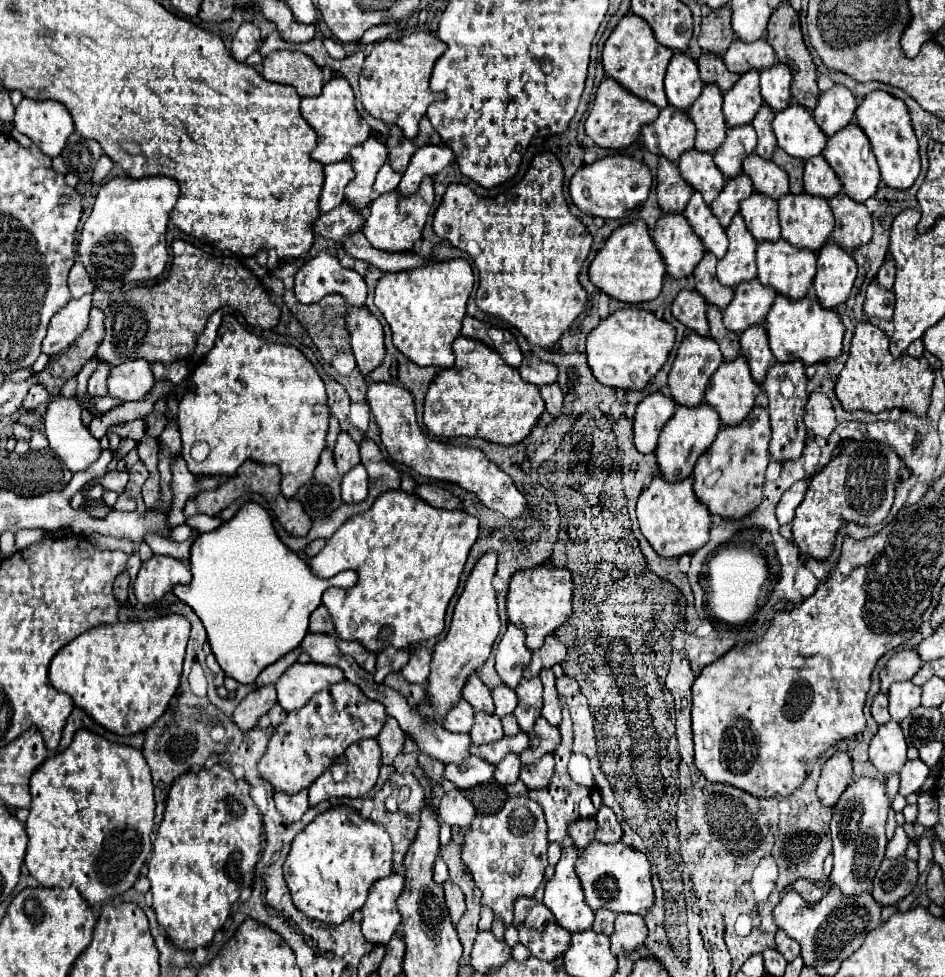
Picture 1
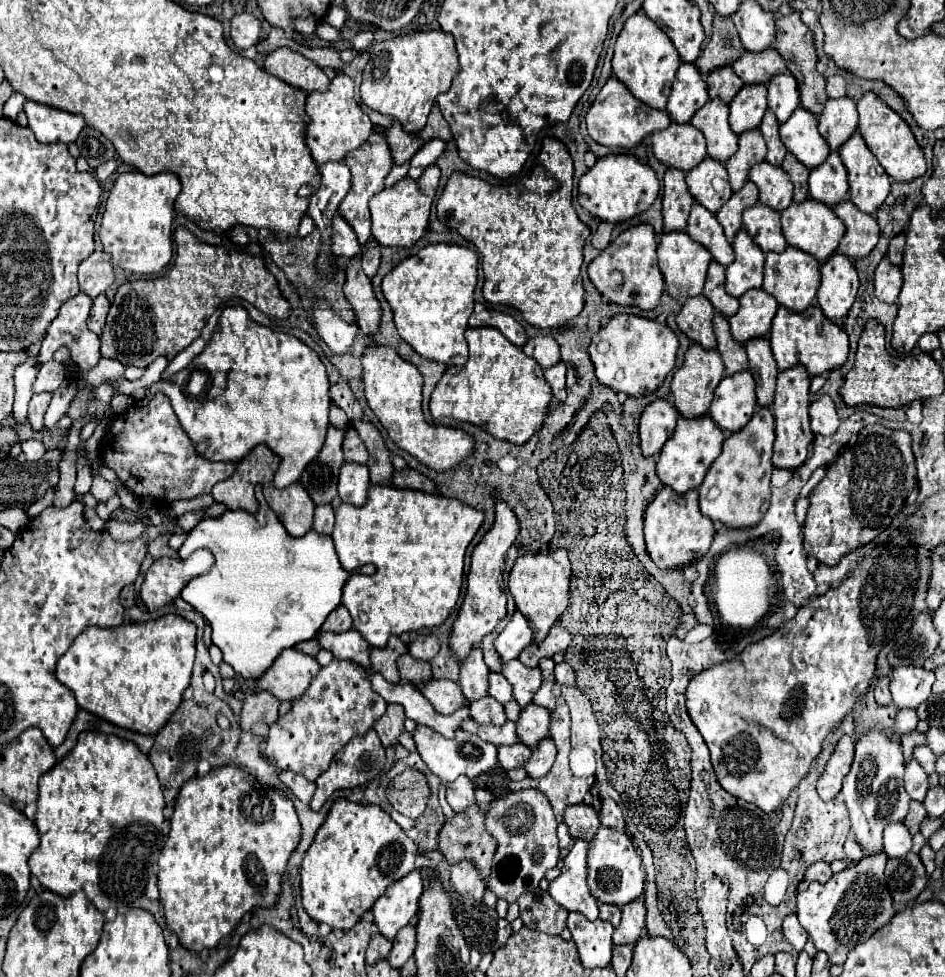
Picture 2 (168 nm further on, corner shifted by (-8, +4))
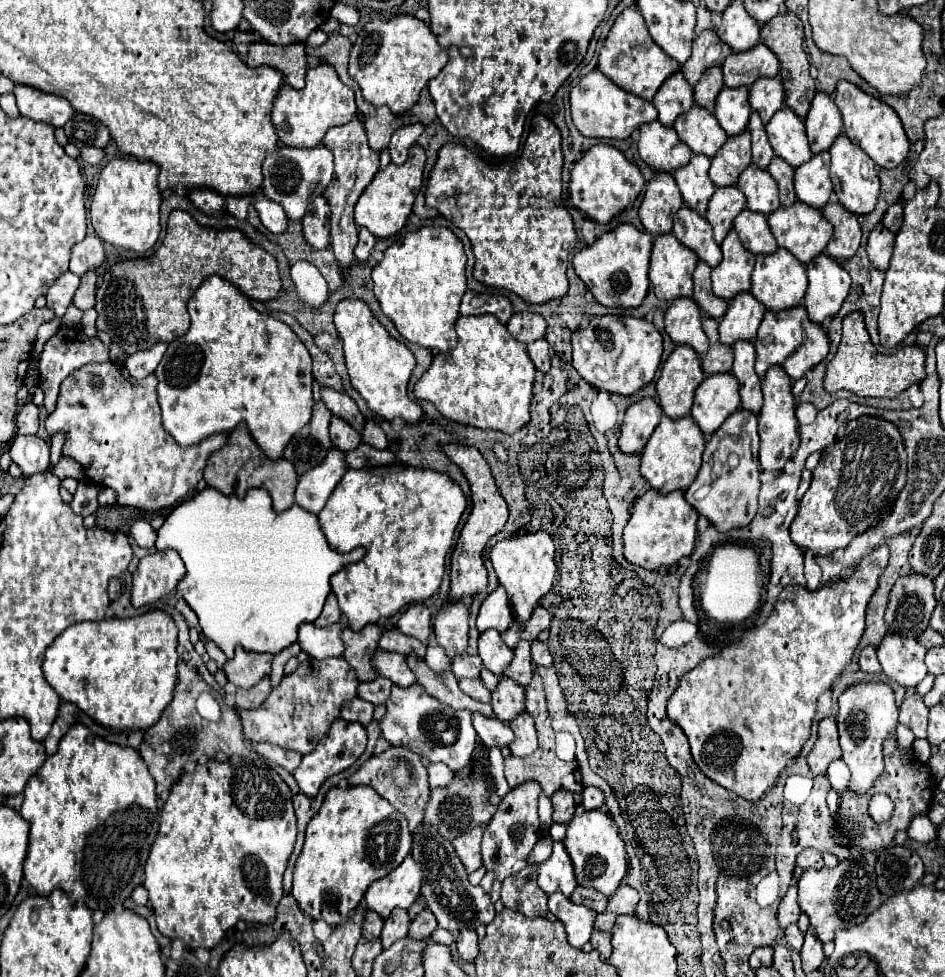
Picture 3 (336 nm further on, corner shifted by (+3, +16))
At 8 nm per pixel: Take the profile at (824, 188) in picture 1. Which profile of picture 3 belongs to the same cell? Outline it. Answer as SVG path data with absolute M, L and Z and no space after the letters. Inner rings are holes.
M820 152L794 172L794 188L800 202L812 208L824 208L832 196L830 182L830 154Z

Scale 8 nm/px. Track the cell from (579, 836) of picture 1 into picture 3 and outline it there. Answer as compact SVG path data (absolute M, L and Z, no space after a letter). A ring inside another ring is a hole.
M560 788L558 792L554 792L554 796L550 800L552 800L552 808L554 808L552 820L560 822L560 824L568 824L572 820L572 816L574 816L574 810L576 810L574 794Z

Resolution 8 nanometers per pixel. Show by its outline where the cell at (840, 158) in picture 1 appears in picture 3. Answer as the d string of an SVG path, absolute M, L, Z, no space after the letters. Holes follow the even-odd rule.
M844 134L838 136L830 148L830 158L832 158L832 182L834 182L834 194L838 196L838 202L852 214L868 214L874 210L878 202L878 192L880 192L880 180L878 180L878 170L876 164L856 146L852 144Z

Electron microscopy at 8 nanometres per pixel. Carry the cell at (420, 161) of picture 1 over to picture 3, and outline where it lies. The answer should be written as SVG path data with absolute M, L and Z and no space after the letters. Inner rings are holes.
M410 124L410 126L402 126L402 128L398 128L398 132L394 132L394 136L390 138L390 144L388 144L390 158L392 158L394 164L406 162L408 150L418 140L422 130L424 130L422 124Z

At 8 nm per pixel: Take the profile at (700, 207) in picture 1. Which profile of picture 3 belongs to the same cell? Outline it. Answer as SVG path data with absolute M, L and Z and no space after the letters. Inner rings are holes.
M688 206L676 212L672 234L678 238L678 242L696 252L696 256L708 266L716 268L722 262L722 252L712 238L712 228L708 220L698 212L690 210Z

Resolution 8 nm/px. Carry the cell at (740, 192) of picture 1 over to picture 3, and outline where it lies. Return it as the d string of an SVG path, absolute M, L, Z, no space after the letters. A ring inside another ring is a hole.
M736 186L728 188L716 188L716 192L710 198L708 210L706 210L706 220L710 222L714 230L714 240L720 244L726 234L732 230L734 218L746 208L746 198Z

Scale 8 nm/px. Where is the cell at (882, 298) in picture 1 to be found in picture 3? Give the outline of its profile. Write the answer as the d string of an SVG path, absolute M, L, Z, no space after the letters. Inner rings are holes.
M882 222L870 232L868 236L868 244L866 244L866 252L872 260L872 264L878 270L886 270L888 262L892 258L892 250L894 250L894 232L890 232Z

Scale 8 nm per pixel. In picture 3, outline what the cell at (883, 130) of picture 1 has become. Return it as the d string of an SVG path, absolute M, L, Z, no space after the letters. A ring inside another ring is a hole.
M840 80L836 84L834 102L844 120L844 134L854 144L858 144L880 168L896 168L908 156L910 142L904 134L898 114L888 104L862 92L858 86L854 86L852 82L846 82L846 80Z

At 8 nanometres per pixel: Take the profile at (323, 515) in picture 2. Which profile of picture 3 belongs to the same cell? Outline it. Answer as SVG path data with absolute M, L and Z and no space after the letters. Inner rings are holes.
M332 448L324 462L318 464L318 468L310 468L310 472L304 472L298 478L298 486L294 492L296 504L300 504L304 510L312 514L318 514L324 508L336 484L340 482L340 478L344 476L344 472L346 464L342 452Z

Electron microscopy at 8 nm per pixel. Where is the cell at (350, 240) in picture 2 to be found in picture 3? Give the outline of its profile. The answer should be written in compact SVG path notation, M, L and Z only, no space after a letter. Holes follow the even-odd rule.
M318 196L302 218L302 234L316 250L330 246L330 206L324 196Z

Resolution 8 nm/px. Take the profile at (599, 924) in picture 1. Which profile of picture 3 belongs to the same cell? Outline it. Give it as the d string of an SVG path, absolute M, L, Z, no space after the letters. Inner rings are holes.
M578 886L574 890L574 894L570 896L570 900L574 904L582 904L582 906L588 906L590 910L594 912L604 912L606 910L606 904L608 904L608 898L604 894L600 894L598 890L594 888L584 888L584 886Z

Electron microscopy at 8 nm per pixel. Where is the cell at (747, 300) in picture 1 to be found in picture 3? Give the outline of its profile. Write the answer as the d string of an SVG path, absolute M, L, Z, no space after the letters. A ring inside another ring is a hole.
M750 292L738 294L728 304L728 312L720 318L720 342L732 346L738 340L752 342L756 338L756 330L764 316L762 304L754 300Z

